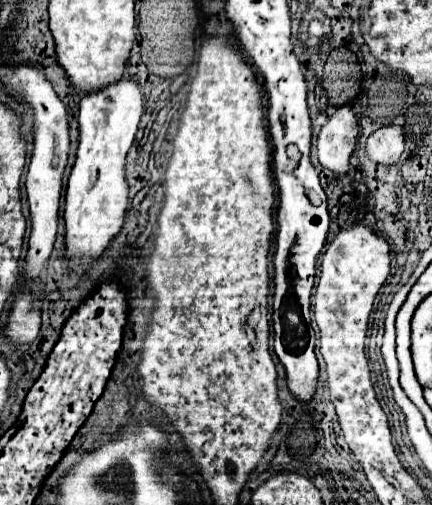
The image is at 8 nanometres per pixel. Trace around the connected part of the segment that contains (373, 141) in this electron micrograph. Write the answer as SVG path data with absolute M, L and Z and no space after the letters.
M381 127L367 137L365 151L377 165L395 165L403 153L401 133L393 133L393 127Z

